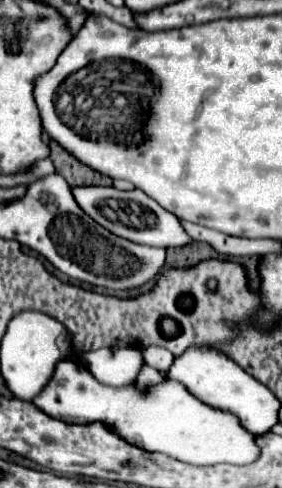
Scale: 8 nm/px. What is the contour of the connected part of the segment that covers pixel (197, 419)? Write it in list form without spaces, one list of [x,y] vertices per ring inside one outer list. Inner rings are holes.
[[[67,359],[57,365],[53,379],[33,403],[47,415],[67,423],[103,421],[131,445],[145,451],[161,451],[193,465],[247,465],[259,457],[255,435],[245,431],[235,415],[203,405],[183,385],[171,379],[143,393],[137,391],[135,385],[115,389],[101,385],[83,365]]]

